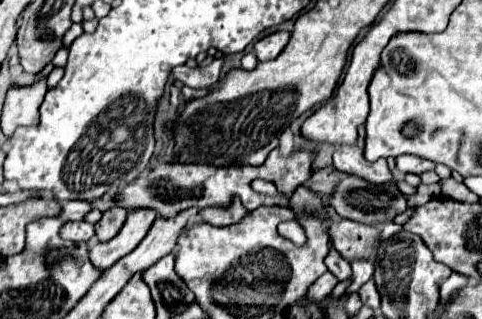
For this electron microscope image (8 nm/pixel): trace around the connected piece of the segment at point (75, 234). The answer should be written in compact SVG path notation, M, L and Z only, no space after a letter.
M74 221L74 223L66 223L60 231L62 239L72 241L72 243L88 243L94 237L94 225L86 223L86 221Z

